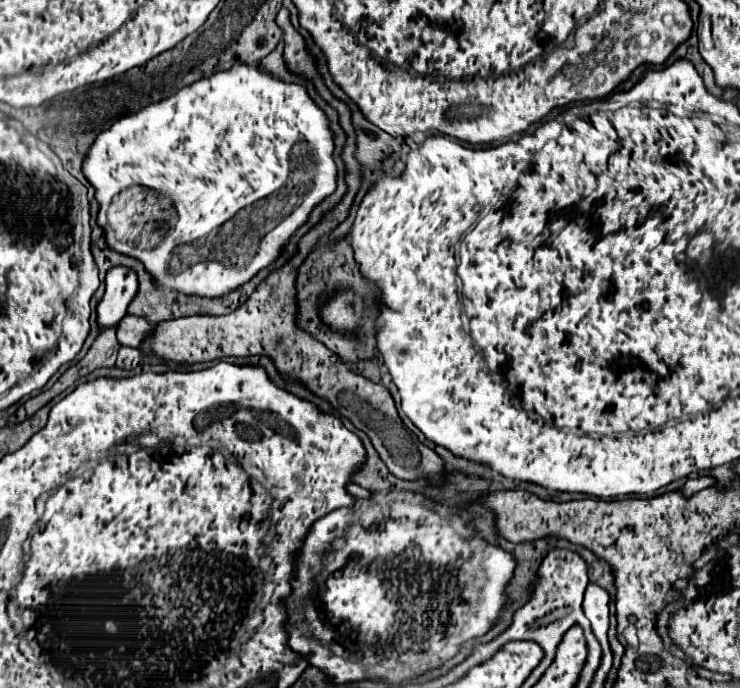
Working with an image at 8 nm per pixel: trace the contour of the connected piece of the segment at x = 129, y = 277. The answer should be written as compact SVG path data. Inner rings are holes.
M123 266L111 268L105 278L105 294L97 304L97 324L99 330L107 330L109 326L117 326L125 316L129 302L137 292L137 276L133 270Z

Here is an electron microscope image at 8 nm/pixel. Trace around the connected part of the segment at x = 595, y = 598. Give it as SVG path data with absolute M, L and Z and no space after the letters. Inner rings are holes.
M589 584L585 590L583 612L589 618L593 630L607 630L609 628L609 594L601 586Z

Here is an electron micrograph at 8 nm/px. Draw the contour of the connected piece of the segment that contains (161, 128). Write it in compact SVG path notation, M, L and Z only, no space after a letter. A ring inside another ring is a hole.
M239 62L237 66L233 66L229 70L209 74L209 76L193 82L193 86L181 88L177 94L173 94L169 98L163 98L161 102L153 102L153 104L145 106L137 114L127 114L127 116L119 118L109 130L103 130L93 140L93 144L89 146L87 156L83 160L83 174L89 180L89 184L93 184L93 188L95 188L95 198L97 198L100 205L97 223L105 230L105 240L107 240L107 246L111 250L139 260L145 266L145 270L151 276L157 290L169 288L169 290L175 290L175 292L185 294L185 296L199 296L199 298L217 300L217 298L223 298L223 296L231 294L233 290L241 288L251 278L255 278L263 268L271 266L281 256L281 252L285 250L285 246L289 244L293 234L303 224L309 222L309 216L311 216L313 208L319 202L323 202L329 194L333 194L337 190L337 164L335 164L333 154L335 154L335 132L329 126L327 114L309 98L309 92L307 92L305 86L285 82L279 76L261 70L259 64L249 66L245 62ZM161 200L166 200L166 205L171 207L166 209L167 218L165 220L163 220L165 210L163 210ZM183 244L199 246L197 248L199 254L193 256L193 268L173 268L169 264L173 250L177 246L183 246Z

